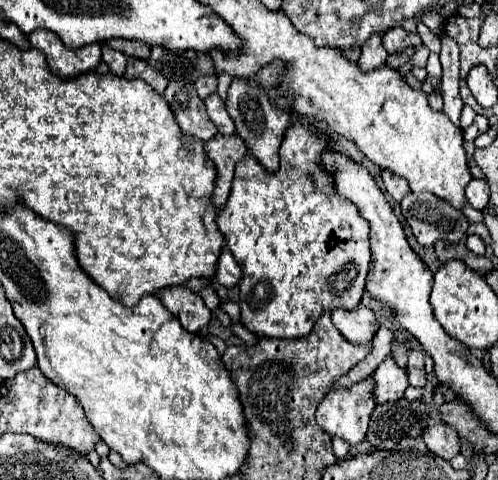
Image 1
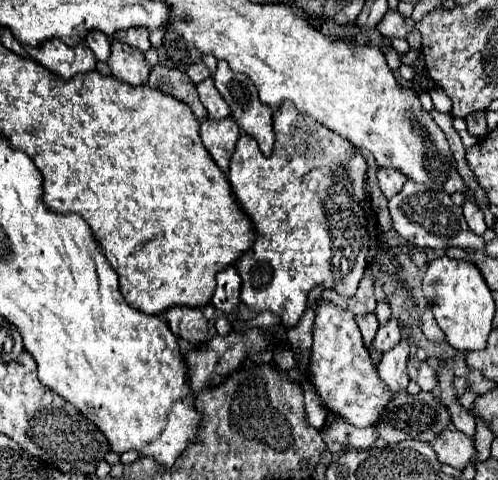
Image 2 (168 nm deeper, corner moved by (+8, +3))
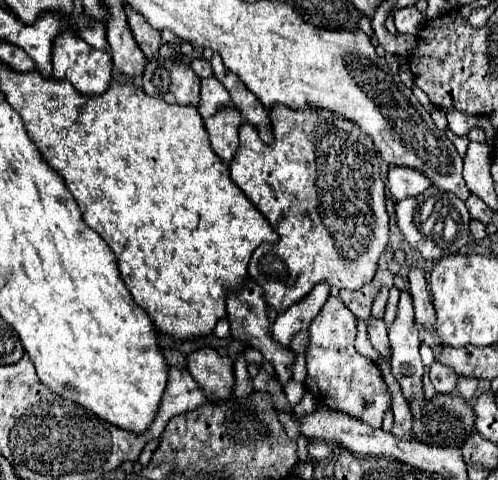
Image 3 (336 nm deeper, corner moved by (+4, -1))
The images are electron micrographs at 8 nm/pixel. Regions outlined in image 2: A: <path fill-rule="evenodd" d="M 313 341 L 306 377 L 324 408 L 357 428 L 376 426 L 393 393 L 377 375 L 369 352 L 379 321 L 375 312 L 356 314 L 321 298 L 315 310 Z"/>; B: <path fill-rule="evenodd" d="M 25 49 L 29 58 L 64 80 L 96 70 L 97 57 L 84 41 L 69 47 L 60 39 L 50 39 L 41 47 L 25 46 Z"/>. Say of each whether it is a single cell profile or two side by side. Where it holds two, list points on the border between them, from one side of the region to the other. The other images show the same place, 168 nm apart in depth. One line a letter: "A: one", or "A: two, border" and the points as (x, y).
A: two, border (356, 314), (354, 316), (355, 322), (363, 344), (368, 348)
B: one

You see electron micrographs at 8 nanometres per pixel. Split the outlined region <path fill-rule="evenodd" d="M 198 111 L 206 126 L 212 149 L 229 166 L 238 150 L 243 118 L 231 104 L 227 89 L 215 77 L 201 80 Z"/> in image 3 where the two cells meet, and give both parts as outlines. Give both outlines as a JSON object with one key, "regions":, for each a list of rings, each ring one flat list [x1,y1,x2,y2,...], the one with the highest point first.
{"regions":[[[215,77,201,80,200,105,198,111,202,118,212,117,231,104,227,89]],[[230,104,216,115,203,118,203,122,212,149,229,166,239,146,239,129,243,123,241,113]]]}

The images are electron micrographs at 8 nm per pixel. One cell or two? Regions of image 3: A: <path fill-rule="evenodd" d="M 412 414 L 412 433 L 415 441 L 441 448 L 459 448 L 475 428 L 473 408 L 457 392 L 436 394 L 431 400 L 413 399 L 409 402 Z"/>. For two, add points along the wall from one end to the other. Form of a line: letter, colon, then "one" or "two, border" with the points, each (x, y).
A: one

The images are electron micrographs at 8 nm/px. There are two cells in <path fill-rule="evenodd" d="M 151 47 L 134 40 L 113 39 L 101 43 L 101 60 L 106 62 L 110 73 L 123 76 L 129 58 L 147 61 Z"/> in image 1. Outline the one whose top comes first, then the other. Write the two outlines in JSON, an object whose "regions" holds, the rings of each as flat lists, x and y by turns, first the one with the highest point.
{"regions":[[[113,39,106,41,105,44,114,50,123,52,129,58,139,58,147,61,151,54,150,46,135,42,134,40]],[[101,43,101,60,106,62,110,73,116,76,123,76,129,57,123,52,108,47,107,44]]]}

